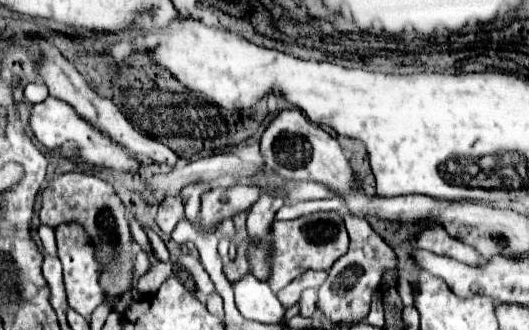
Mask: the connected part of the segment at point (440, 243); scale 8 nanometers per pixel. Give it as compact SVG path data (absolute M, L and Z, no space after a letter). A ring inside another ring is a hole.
M434 226L430 230L424 230L418 238L418 248L430 250L434 254L450 256L450 258L456 258L456 260L466 262L466 264L482 262L482 256L474 248L466 246L464 242L460 242L456 238L446 236L446 230L442 230L442 226Z

